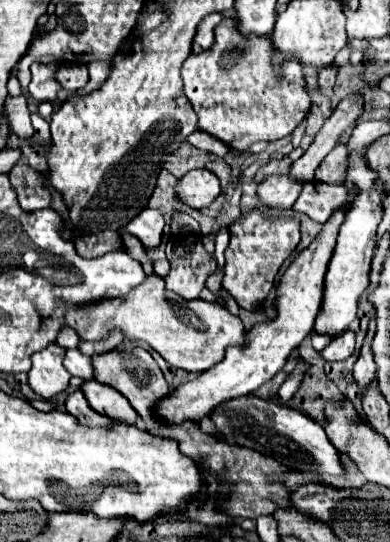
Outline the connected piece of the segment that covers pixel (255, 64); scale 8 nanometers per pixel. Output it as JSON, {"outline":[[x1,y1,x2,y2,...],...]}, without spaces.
{"outline":[[225,16,223,26,215,26,215,46,211,50,203,50,201,54,191,54,181,68,181,78,185,84,185,96,193,104,193,110,199,116,199,130,219,138,229,148,247,150,255,142,275,142,279,138,289,136,309,114,311,110,311,94,307,92,307,82,303,78,303,66,295,62,295,58,283,62,283,74,275,74,271,66,271,54,275,54,275,46,271,46,269,36,243,38,239,30,235,30,235,18]]}

